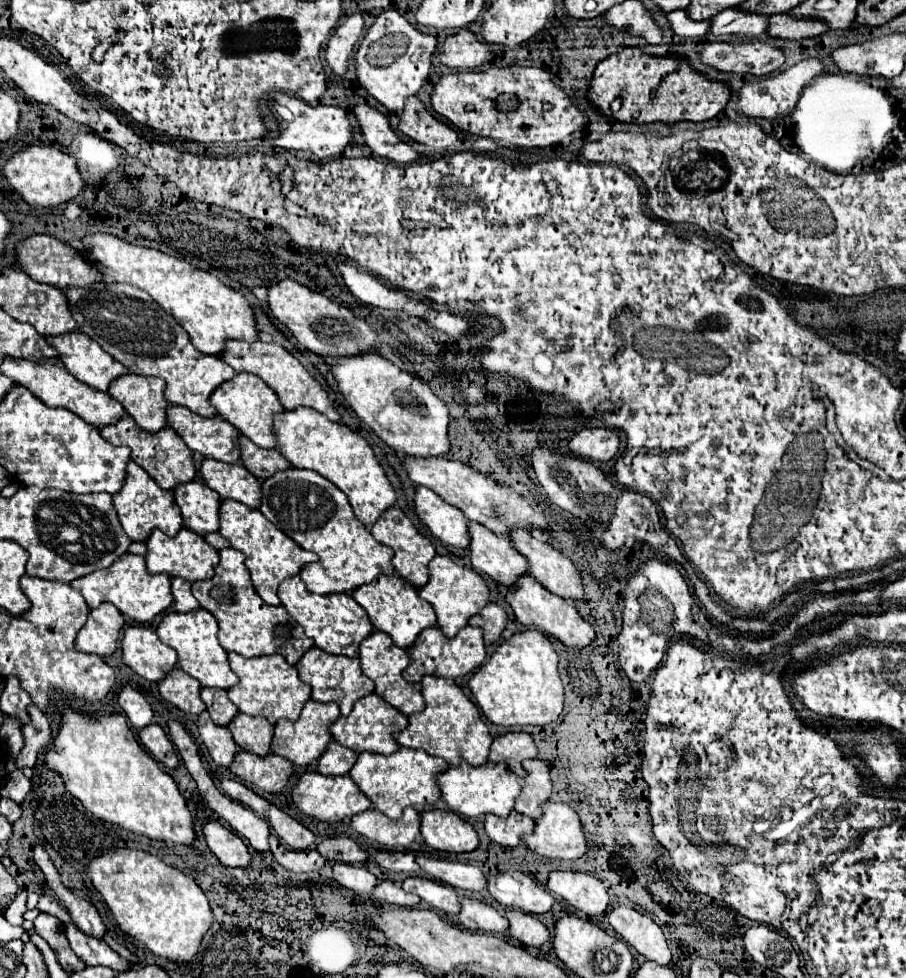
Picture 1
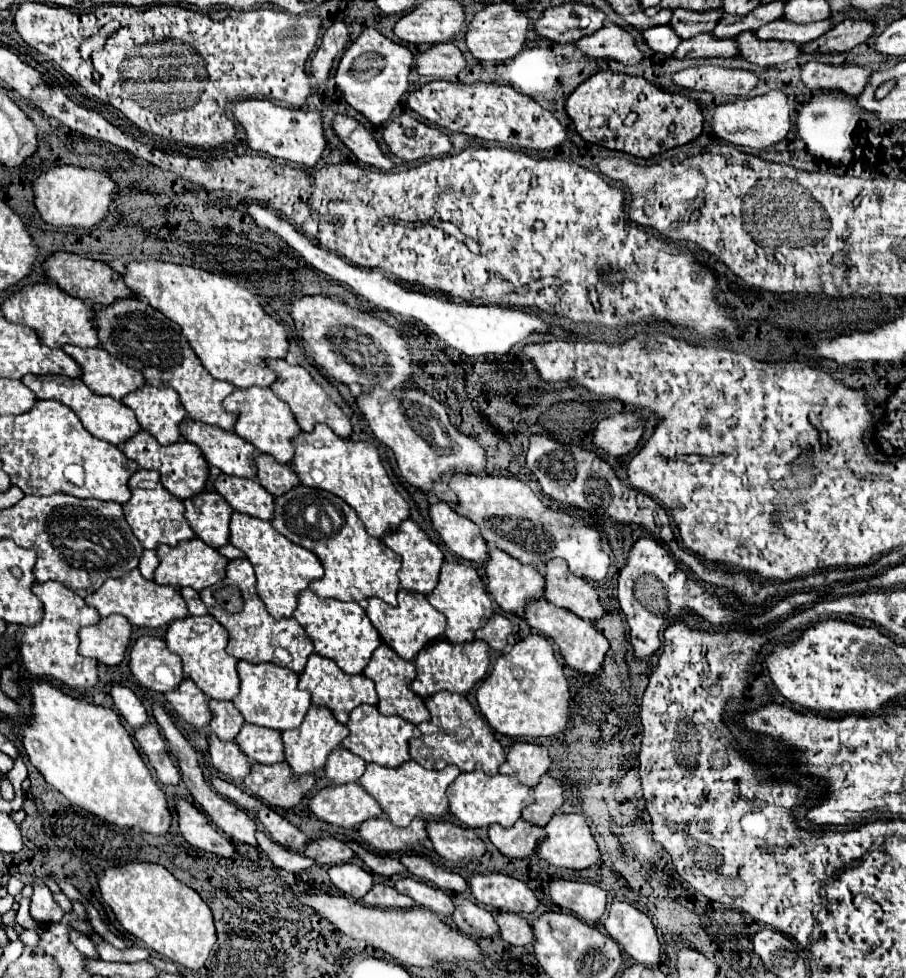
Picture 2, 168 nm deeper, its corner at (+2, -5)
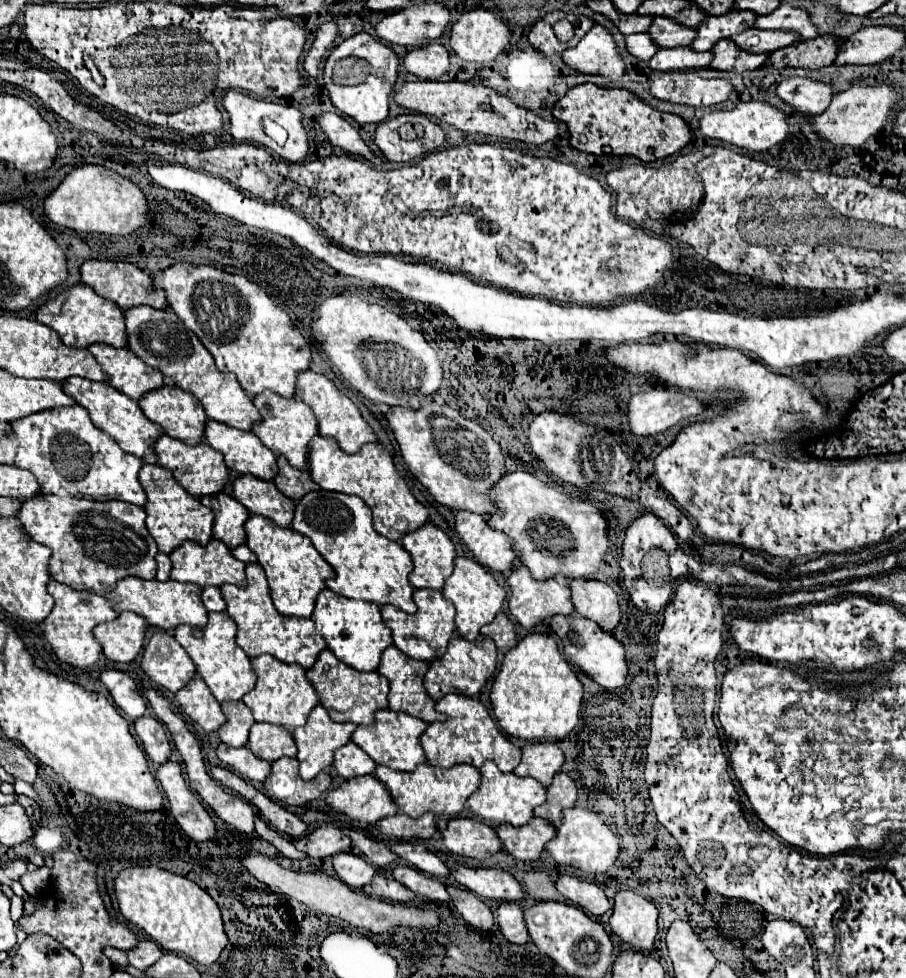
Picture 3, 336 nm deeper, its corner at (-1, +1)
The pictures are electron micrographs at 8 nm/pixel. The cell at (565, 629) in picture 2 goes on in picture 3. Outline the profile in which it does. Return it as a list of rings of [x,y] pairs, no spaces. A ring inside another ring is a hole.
[[[554,616],[550,620],[550,628],[562,640],[564,656],[572,666],[578,666],[604,690],[616,690],[624,684],[624,680],[628,676],[626,652],[624,652],[622,642],[618,642],[612,634],[604,632],[596,622],[592,622],[588,618],[580,618],[580,616]]]

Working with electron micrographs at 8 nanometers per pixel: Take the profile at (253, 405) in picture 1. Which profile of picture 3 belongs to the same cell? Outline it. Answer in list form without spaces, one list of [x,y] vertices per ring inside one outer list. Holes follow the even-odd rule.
[[[270,390],[262,392],[260,396],[254,396],[254,406],[260,410],[264,422],[254,424],[252,432],[276,454],[276,456],[284,456],[292,466],[296,466],[298,470],[306,468],[308,462],[308,450],[310,450],[310,440],[318,434],[318,424],[316,424],[316,416],[314,412],[300,400],[290,400],[290,398],[282,398]]]

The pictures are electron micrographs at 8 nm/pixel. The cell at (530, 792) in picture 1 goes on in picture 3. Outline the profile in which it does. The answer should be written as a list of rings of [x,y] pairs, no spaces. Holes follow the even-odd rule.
[[[556,774],[554,776],[554,782],[552,786],[548,788],[548,798],[542,806],[538,806],[534,810],[534,814],[538,818],[544,818],[544,820],[550,820],[554,826],[560,824],[562,820],[562,812],[566,808],[574,808],[576,806],[576,800],[578,800],[578,788],[576,788],[576,782],[566,776],[566,774]]]

